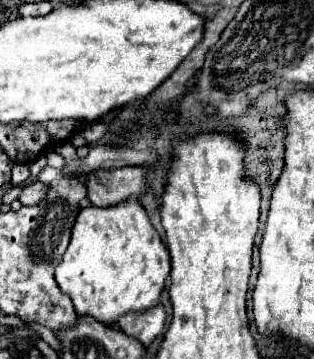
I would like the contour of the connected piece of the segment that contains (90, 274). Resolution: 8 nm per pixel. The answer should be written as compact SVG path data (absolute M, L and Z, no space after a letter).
M127 200L109 208L87 206L79 210L71 230L71 242L63 254L61 264L55 268L55 280L59 288L71 296L75 312L79 316L87 314L111 326L115 318L119 318L125 312L143 312L155 306L159 302L169 270L171 270L169 252L161 242L157 230L153 228L147 212L137 200Z

